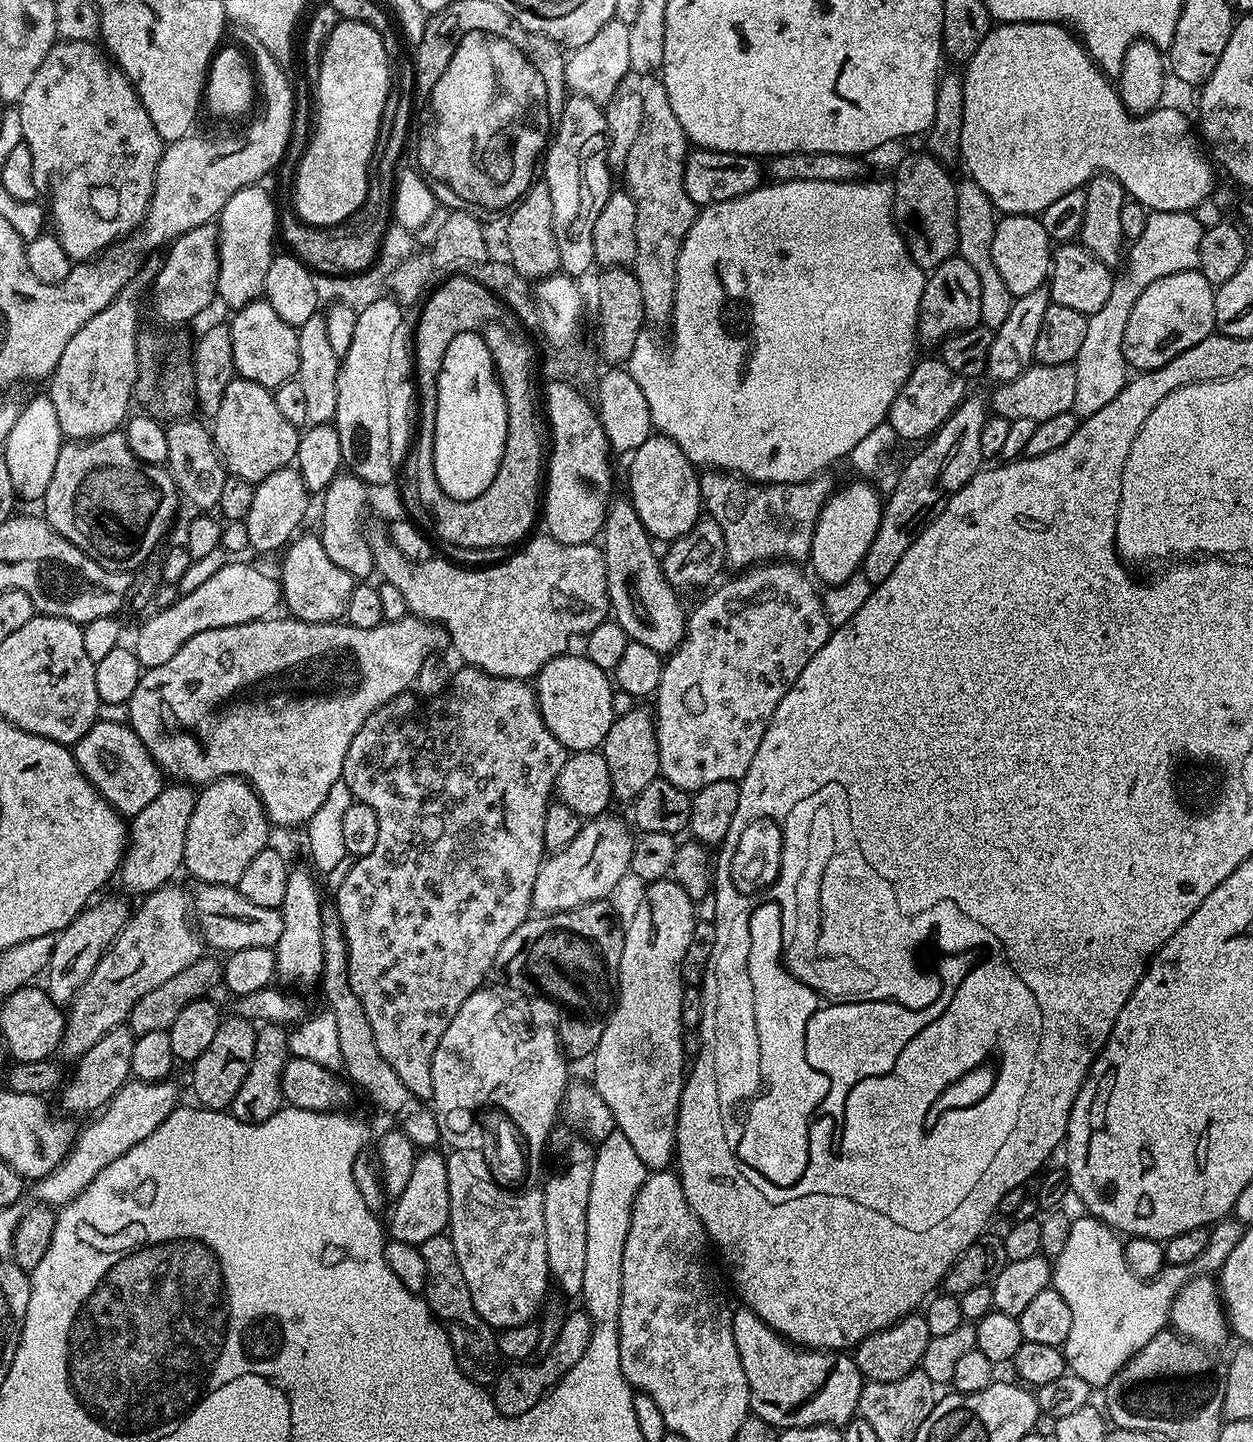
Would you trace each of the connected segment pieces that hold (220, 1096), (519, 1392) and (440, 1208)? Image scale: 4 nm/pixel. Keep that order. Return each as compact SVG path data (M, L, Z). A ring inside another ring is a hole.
M235 1014L225 1015L221 1019L218 1031L206 1050L191 1065L192 1092L196 1095L195 1103L213 1110L224 1110L229 1107L238 1094L238 1086L246 1082L246 1074L250 1074L250 1062L254 1062L254 1042L257 1025L251 1020L244 1020Z
M579 1310L567 1317L558 1334L558 1338L551 1347L550 1352L539 1357L535 1362L512 1362L508 1369L501 1371L496 1377L495 1384L491 1385L490 1395L496 1403L496 1409L504 1416L521 1416L526 1414L538 1401L548 1395L550 1389L564 1377L582 1354L586 1354L586 1346L590 1346L592 1337L592 1319L587 1311ZM537 1363L537 1364L536 1364ZM504 1372L504 1373L503 1373Z
M424 1150L417 1155L414 1170L410 1173L410 1182L406 1190L395 1197L392 1217L386 1220L386 1232L400 1244L418 1246L426 1238L441 1235L447 1229L450 1214L450 1182L448 1181L448 1161L440 1150Z

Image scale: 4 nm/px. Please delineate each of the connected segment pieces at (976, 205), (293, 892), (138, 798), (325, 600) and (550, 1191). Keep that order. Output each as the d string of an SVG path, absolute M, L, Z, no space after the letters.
M964 178L956 184L956 229L958 230L957 253L974 270L980 279L982 290L982 310L980 311L980 324L985 328L995 329L1006 317L1010 315L1010 306L1014 297L1010 290L1006 290L1006 282L1002 282L1002 274L998 274L998 266L994 266L994 230L998 213L990 198L982 190L982 186L975 184L970 178Z
M293 867L288 874L285 897L279 908L282 914L282 933L275 946L276 975L285 985L315 985L323 974L321 910L318 888L309 869Z
M97 719L90 730L74 745L74 755L82 774L96 787L96 793L121 816L137 816L166 787L165 773L142 746L138 734L127 723Z
M319 535L295 537L283 549L284 561L280 564L278 581L282 593L283 607L288 607L293 617L311 624L331 624L339 621L346 610L346 602L350 602L350 594L354 587L354 577L346 574L330 562L326 550L322 550Z
M580 1138L577 1141L577 1144L568 1148L568 1165L564 1173L553 1180L545 1179L542 1184L548 1270L552 1274L560 1272L559 1291L565 1297L574 1298L580 1296L582 1278L586 1271L586 1206L590 1206L590 1178L594 1178L596 1161L596 1148L587 1139Z

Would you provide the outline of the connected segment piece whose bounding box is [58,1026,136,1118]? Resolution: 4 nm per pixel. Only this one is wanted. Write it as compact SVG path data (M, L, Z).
M127 1026L110 1030L110 1034L102 1034L102 1038L98 1038L98 1042L94 1042L94 1046L90 1046L90 1050L86 1050L86 1054L75 1061L76 1073L73 1074L72 1081L69 1084L67 1081L58 1093L62 1110L60 1112L72 1118L87 1117L89 1114L99 1113L104 1105L111 1102L114 1094L118 1094L118 1090L132 1076L130 1058L134 1054L135 1041L136 1036Z

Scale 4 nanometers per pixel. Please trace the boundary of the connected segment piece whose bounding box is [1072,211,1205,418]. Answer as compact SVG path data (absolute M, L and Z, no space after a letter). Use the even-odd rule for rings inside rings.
M1148 212L1146 230L1131 241L1132 249L1127 249L1122 260L1124 269L1113 275L1110 298L1106 298L1102 310L1088 317L1086 338L1074 361L1076 381L1072 411L1077 416L1083 418L1098 414L1098 410L1102 410L1102 406L1110 406L1110 402L1114 402L1128 384L1130 369L1122 350L1122 338L1126 334L1130 310L1150 282L1158 282L1158 278L1166 278L1170 274L1199 269L1198 246L1202 246L1204 230L1192 212Z

